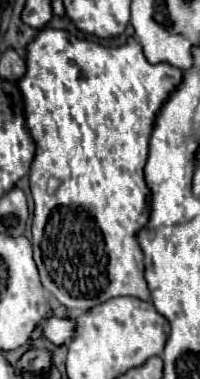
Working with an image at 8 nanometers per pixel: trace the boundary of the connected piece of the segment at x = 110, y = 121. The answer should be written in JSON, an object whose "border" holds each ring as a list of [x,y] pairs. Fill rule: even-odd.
{"border":[[[54,28],[38,32],[28,46],[26,64],[28,72],[18,86],[26,104],[26,124],[36,142],[36,158],[30,172],[30,190],[34,198],[32,246],[42,286],[68,310],[82,312],[116,296],[150,300],[150,290],[144,280],[144,254],[136,240],[140,228],[150,220],[146,202],[150,192],[144,180],[144,166],[154,122],[164,102],[182,84],[182,70],[170,64],[150,64],[134,38],[124,46],[104,48]],[[52,176],[62,184],[56,194],[50,196],[46,184]]]}

